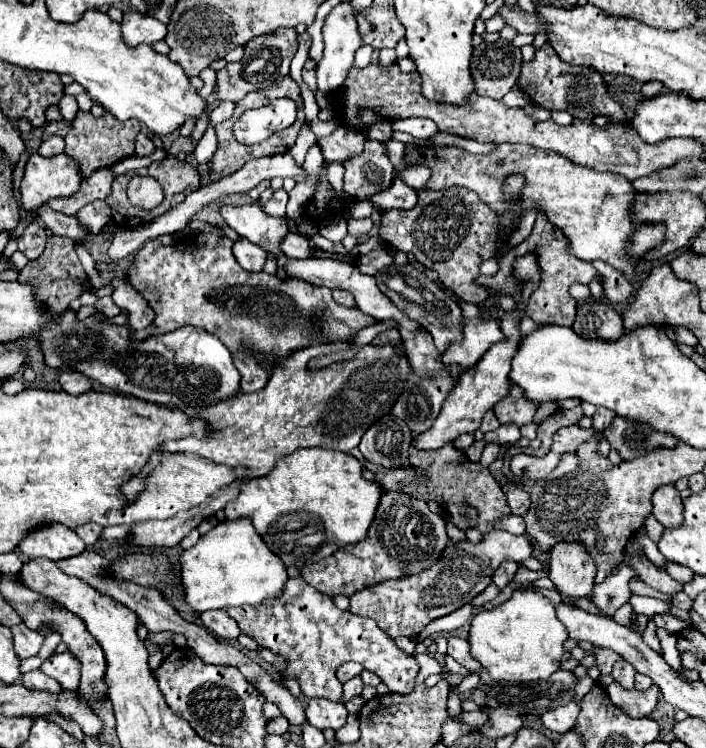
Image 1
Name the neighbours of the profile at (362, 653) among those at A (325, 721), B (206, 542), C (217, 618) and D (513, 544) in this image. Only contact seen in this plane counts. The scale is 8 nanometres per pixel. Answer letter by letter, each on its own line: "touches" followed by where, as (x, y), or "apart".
A: touches (325, 698)
B: touches (264, 602)
C: touches (234, 620)
D: touches (374, 621)

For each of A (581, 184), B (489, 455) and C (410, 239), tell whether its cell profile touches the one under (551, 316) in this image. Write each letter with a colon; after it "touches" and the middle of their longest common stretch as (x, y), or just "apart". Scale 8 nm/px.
A: touches (565, 236)
B: apart
C: touches (483, 284)

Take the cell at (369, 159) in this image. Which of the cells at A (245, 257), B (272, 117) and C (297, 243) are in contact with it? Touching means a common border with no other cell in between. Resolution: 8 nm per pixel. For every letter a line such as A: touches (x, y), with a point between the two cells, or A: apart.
A: apart
B: apart
C: apart

